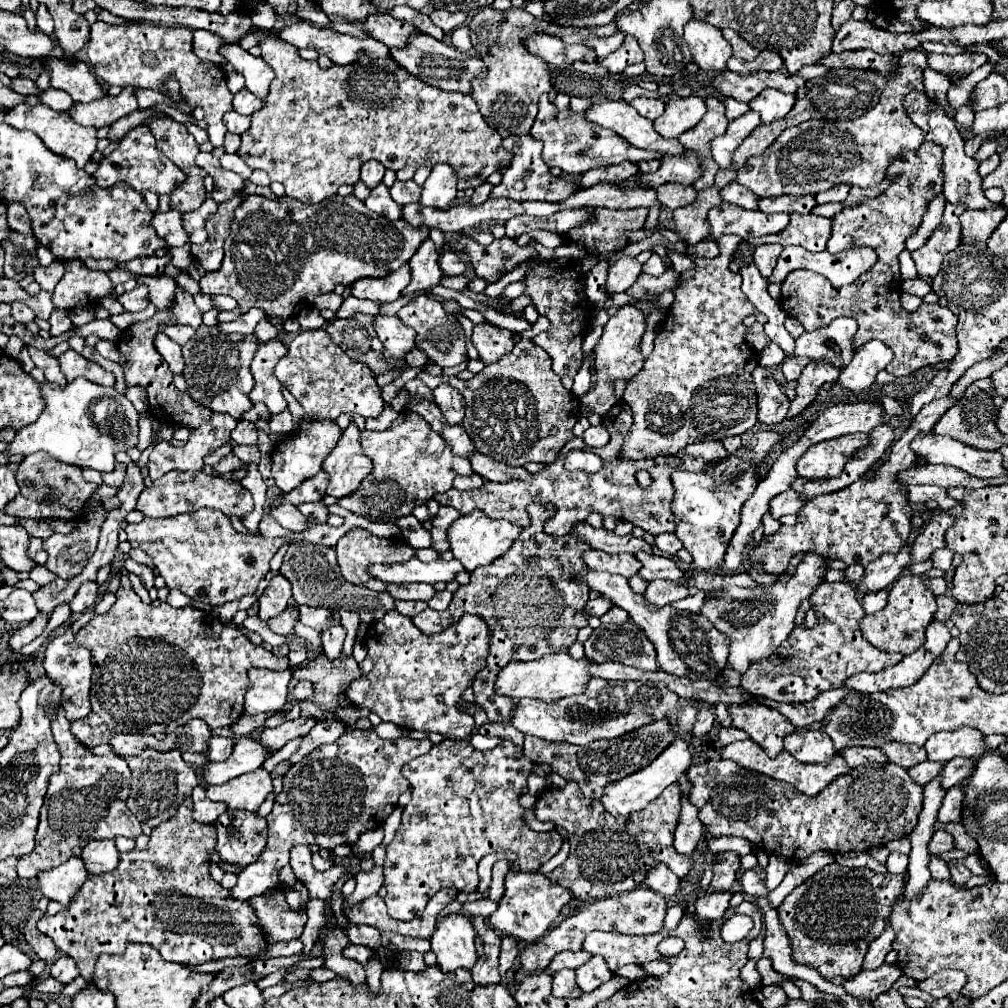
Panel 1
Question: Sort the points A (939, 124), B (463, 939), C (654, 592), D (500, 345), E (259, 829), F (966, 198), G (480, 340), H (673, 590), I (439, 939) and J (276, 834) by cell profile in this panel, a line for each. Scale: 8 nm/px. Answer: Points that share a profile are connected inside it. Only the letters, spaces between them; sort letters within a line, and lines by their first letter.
A F
B I
C H
D G
E
J

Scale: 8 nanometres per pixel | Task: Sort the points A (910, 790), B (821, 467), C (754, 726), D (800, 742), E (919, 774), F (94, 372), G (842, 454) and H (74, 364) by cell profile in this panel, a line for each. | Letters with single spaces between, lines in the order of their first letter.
A
B G
C
D
E
F H

